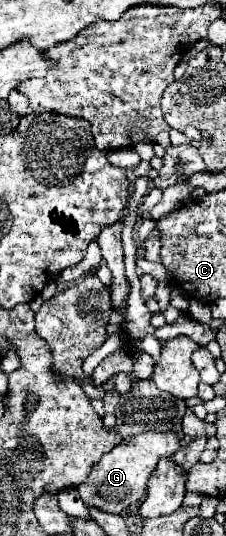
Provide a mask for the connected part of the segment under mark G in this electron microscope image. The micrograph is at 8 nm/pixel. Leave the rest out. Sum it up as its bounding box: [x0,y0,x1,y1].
[78,431,180,513]

